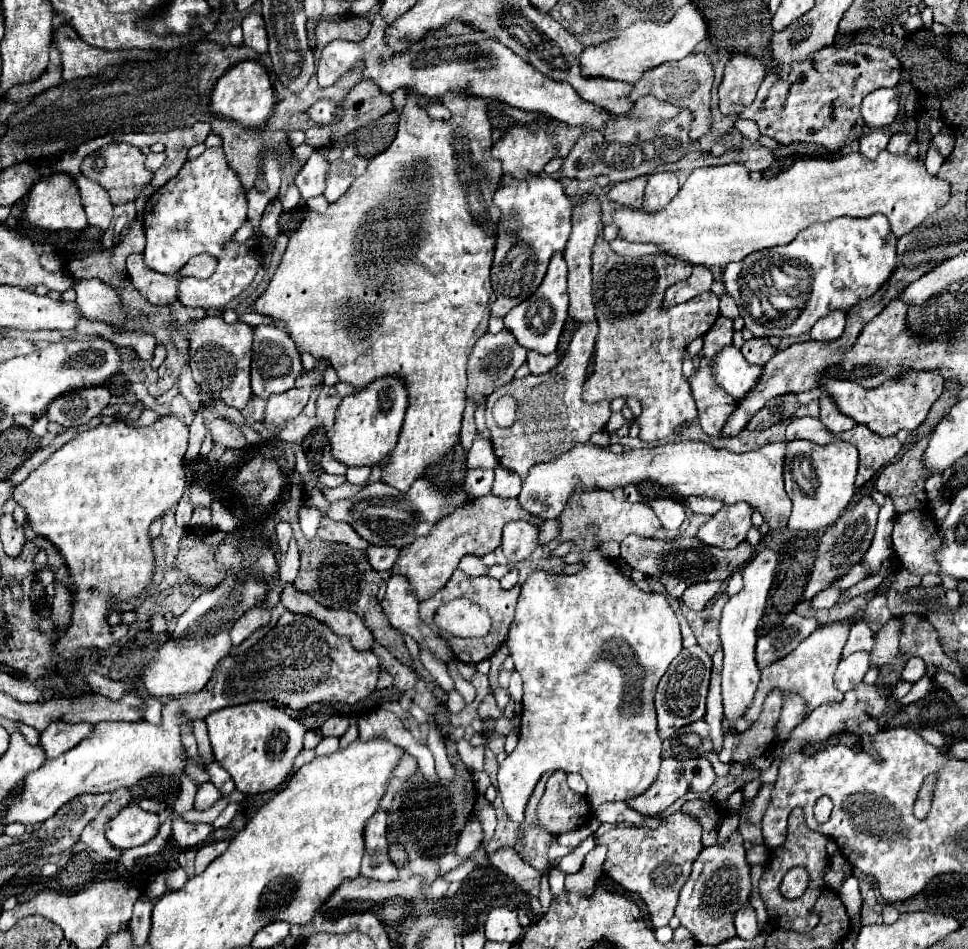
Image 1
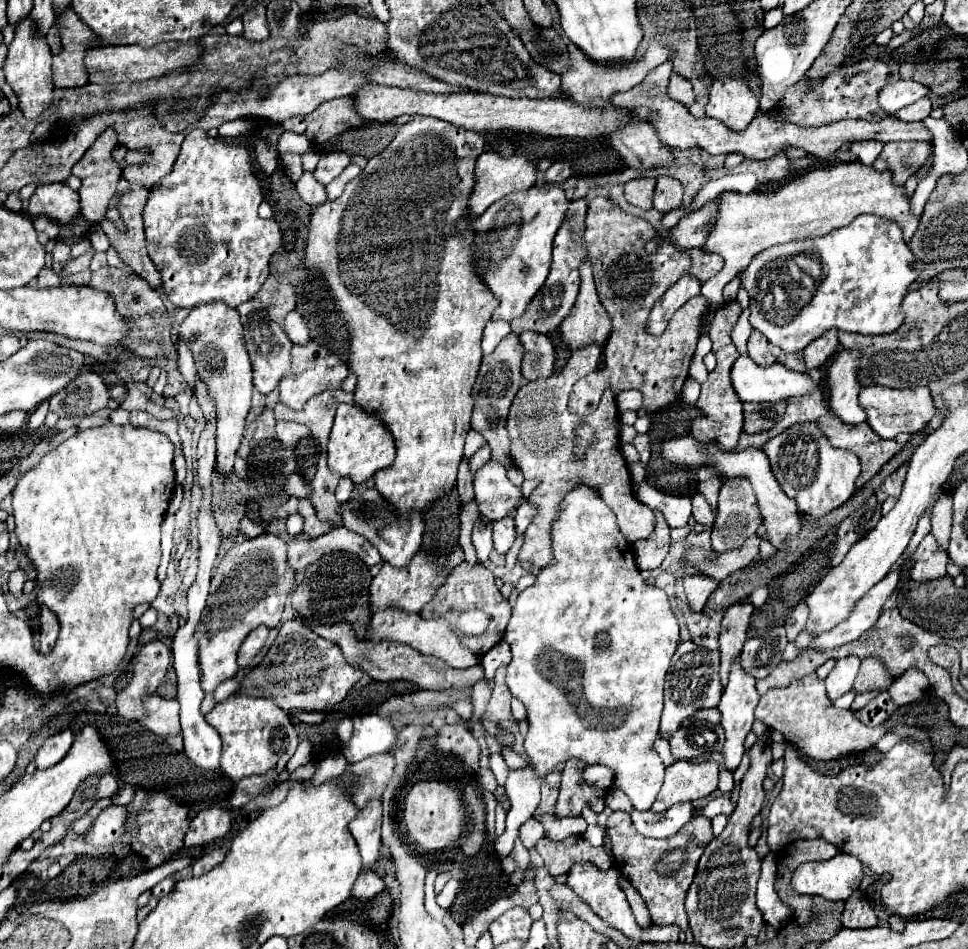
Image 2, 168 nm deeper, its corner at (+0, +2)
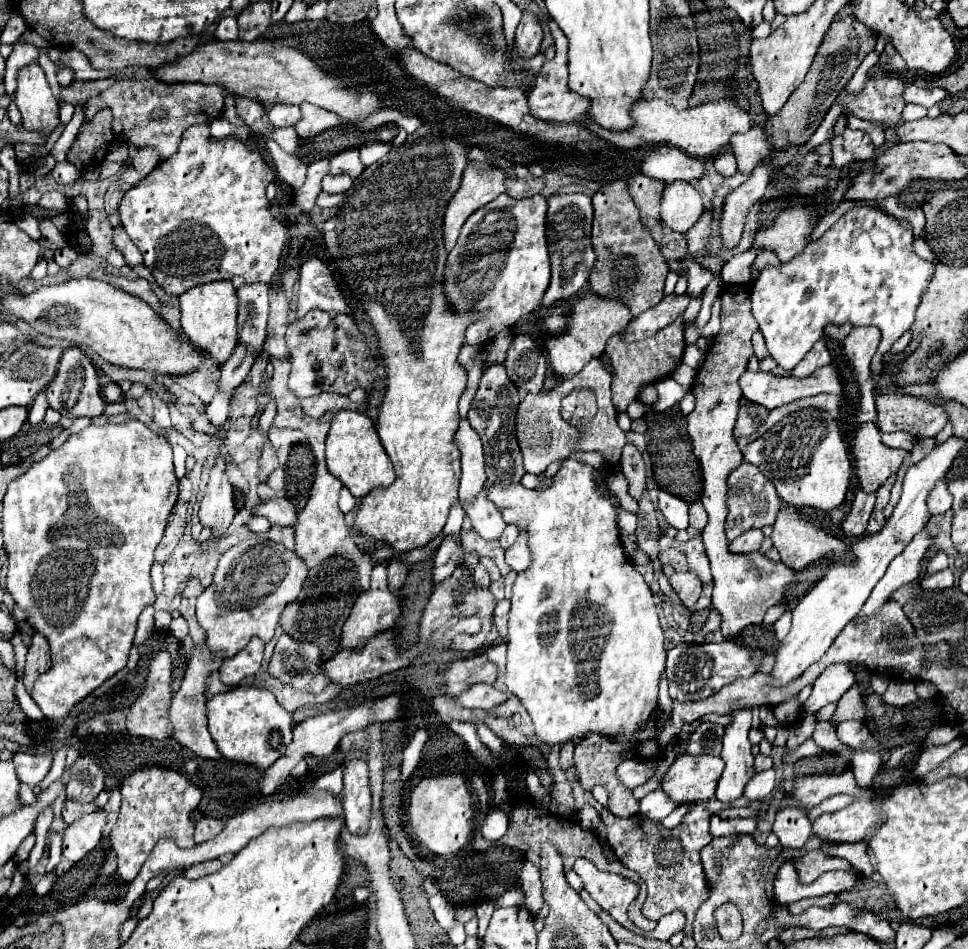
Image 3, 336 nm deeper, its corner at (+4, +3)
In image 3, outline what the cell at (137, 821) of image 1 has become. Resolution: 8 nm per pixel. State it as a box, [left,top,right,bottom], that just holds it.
[62,810,106,862]

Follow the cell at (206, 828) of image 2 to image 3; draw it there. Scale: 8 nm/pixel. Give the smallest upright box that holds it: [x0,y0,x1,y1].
[194,818,224,844]

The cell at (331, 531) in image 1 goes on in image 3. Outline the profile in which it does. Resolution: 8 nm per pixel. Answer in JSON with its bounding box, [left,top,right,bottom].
[254,496,298,528]

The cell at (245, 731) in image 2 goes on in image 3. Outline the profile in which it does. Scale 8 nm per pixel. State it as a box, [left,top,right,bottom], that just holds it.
[206,686,292,770]

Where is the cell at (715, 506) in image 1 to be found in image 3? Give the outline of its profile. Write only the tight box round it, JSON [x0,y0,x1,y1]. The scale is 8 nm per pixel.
[690,502,708,530]

